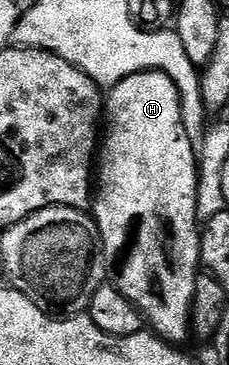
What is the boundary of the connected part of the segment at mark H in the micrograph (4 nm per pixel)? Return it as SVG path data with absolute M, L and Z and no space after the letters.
M147 70L141 74L130 76L119 82L117 86L111 87L106 94L106 105L102 111L106 121L102 126L102 141L98 146L98 165L94 170L94 221L96 231L100 233L100 249L104 252L107 273L110 275L111 285L115 286L126 300L130 300L133 306L140 311L140 317L150 325L151 333L157 338L163 338L166 342L173 344L184 344L190 338L190 323L192 320L192 297L196 287L198 271L201 269L200 260L200 235L198 221L196 218L195 198L197 184L197 161L198 152L190 144L186 132L182 128L182 108L180 107L180 93L170 80L160 70Z

